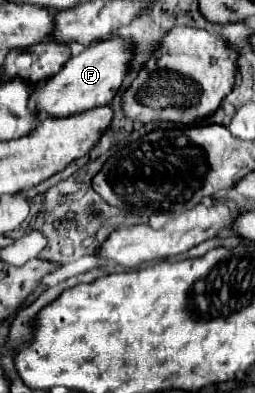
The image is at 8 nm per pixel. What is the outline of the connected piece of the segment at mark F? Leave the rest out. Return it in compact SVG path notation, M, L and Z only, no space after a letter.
M100 40L90 44L82 54L70 58L54 78L44 80L32 94L34 112L38 118L66 118L86 110L106 106L114 98L128 72L132 60L132 44L128 40Z

